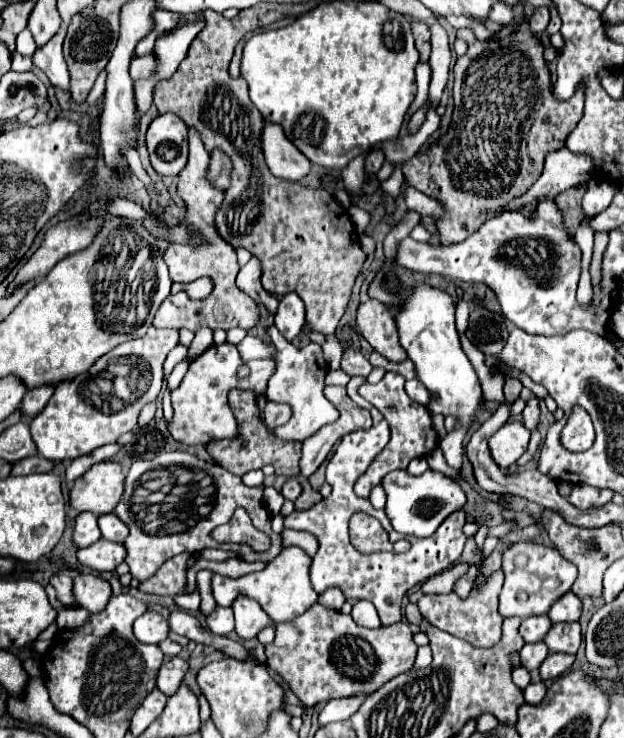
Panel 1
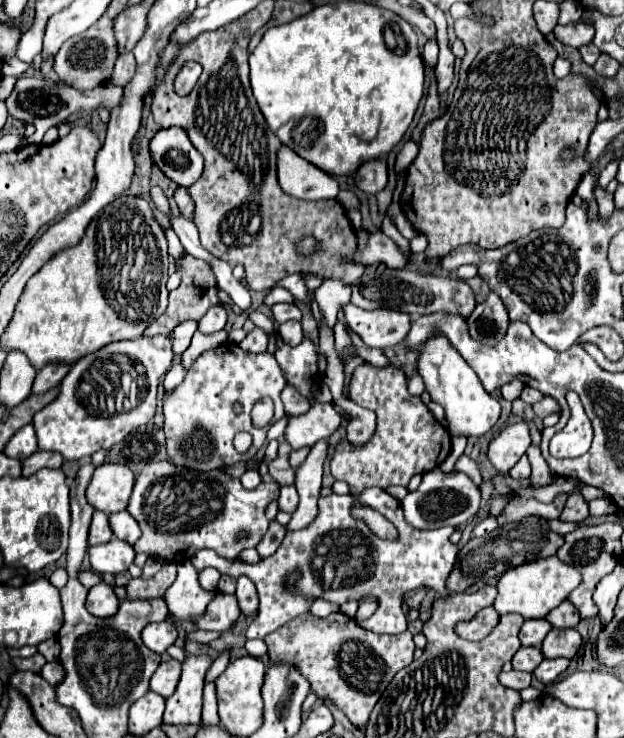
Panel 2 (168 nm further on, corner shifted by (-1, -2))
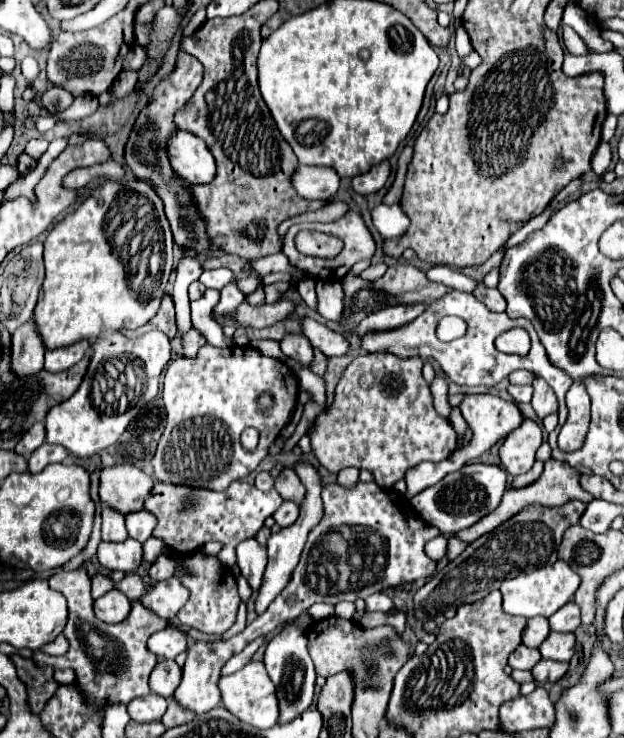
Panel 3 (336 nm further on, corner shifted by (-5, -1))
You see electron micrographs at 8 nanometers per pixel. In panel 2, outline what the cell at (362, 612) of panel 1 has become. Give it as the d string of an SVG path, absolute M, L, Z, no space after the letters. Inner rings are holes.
M372 598L362 600L362 602L360 602L360 608L358 608L358 612L356 612L356 620L358 620L358 622L368 620L368 618L376 612L376 608L378 608L378 602L376 602L376 600L372 600Z

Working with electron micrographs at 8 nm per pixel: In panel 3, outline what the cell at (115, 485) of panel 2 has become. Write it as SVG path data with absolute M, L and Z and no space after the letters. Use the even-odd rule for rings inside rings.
M130 463L114 465L102 469L100 477L100 501L108 503L112 509L128 515L144 507L154 479Z

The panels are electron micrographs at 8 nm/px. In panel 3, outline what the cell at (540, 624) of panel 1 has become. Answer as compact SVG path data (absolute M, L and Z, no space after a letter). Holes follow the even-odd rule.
M532 617L532 619L528 619L526 629L522 633L522 643L526 647L540 647L542 641L548 637L548 633L550 633L548 619L544 619L544 617Z

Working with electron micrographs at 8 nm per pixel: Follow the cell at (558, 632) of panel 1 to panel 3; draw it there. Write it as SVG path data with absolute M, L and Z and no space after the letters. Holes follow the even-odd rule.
M552 631L538 649L542 653L542 659L568 663L572 659L574 651L576 651L576 637L574 637L574 633L556 633L556 631Z

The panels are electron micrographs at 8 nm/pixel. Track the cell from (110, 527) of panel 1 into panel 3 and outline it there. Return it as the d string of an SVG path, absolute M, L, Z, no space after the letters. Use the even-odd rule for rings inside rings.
M146 509L126 515L128 535L132 539L136 539L136 541L142 541L144 543L146 539L150 539L154 527L156 527L156 517L152 517L152 513L148 513Z

